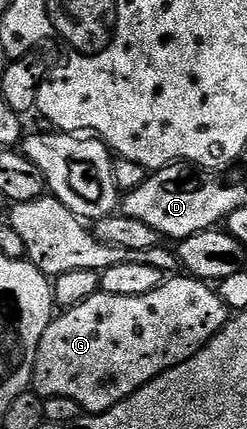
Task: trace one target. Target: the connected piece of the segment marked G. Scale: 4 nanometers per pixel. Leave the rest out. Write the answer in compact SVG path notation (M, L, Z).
M192 277L166 278L159 289L143 297L111 297L104 293L92 295L79 305L62 310L50 323L35 357L32 390L42 399L71 397L82 412L109 411L143 385L157 379L175 365L187 361L197 351L203 350L221 332L231 318L220 294L208 282Z

